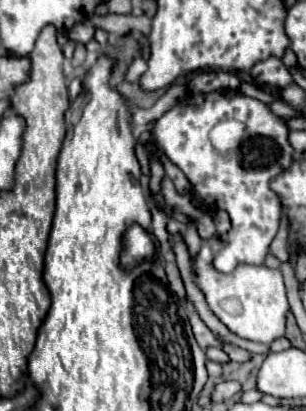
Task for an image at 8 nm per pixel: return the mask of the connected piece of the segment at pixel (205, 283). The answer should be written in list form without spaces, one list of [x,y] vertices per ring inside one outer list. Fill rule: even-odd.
[[[217,238],[203,240],[199,258],[195,262],[195,272],[197,272],[195,284],[205,294],[205,300],[213,310],[213,314],[239,338],[269,344],[275,338],[285,336],[289,300],[287,300],[287,288],[283,284],[281,272],[271,270],[267,266],[237,266],[233,274],[219,274],[211,266],[213,254],[219,250],[219,246],[221,242]]]

